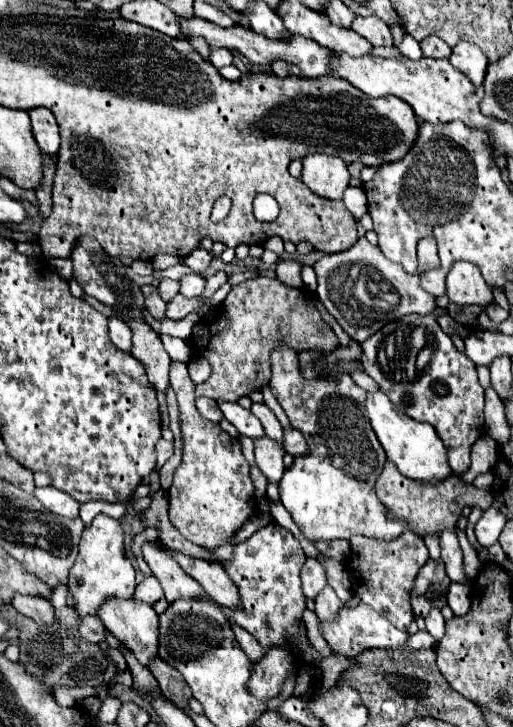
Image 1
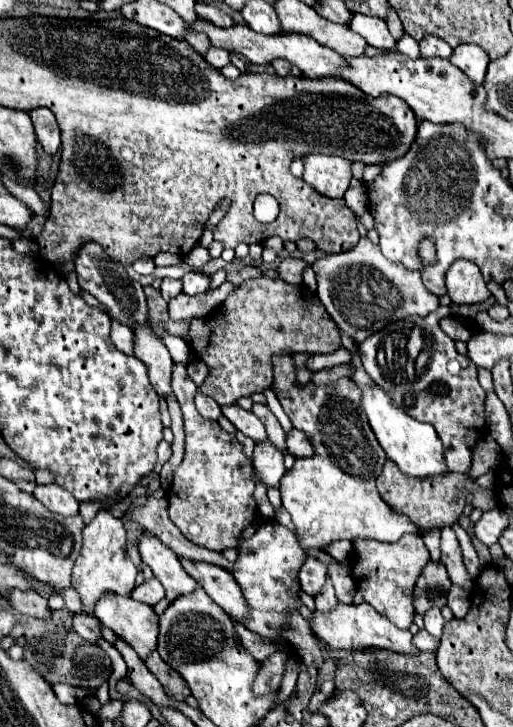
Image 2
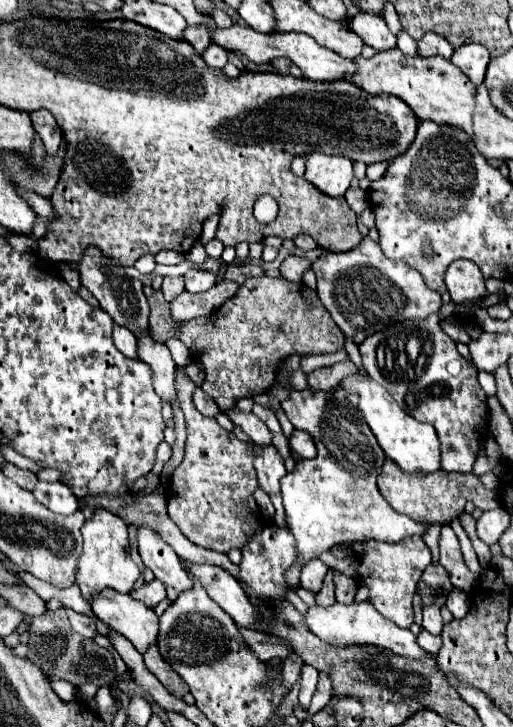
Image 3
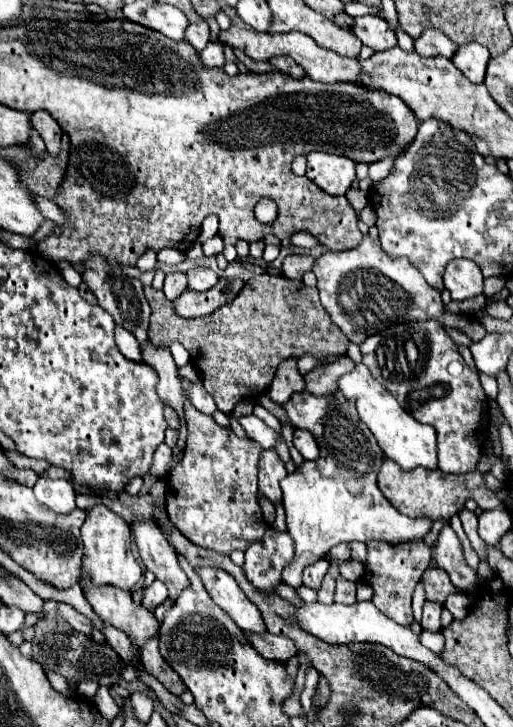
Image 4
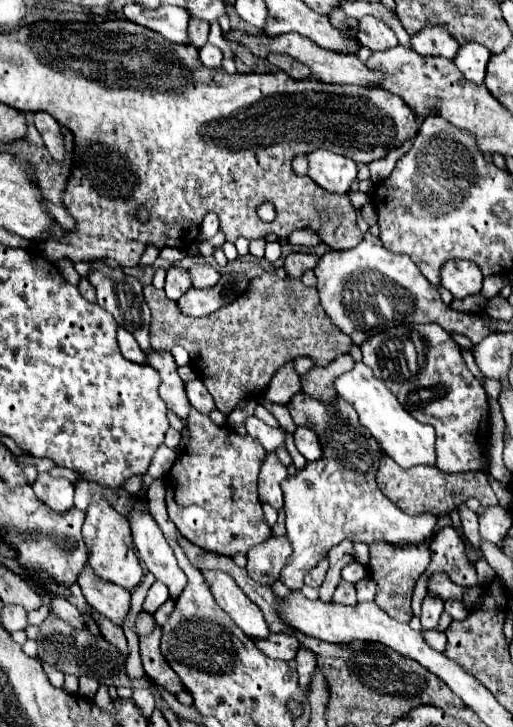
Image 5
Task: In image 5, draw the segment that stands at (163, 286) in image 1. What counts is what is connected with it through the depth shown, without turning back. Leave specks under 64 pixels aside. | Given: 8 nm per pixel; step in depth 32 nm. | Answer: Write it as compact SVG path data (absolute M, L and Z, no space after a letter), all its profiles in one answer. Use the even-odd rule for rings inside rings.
M172 266L166 274L166 296L172 298L172 300L178 300L180 296L184 296L188 290L190 290L192 282L190 282L190 272L186 268L178 268L178 266Z

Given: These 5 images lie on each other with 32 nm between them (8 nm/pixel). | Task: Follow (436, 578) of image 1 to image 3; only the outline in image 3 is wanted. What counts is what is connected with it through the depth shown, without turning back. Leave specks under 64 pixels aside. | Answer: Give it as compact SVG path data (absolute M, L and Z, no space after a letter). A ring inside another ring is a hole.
M430 564L424 570L418 588L422 592L424 604L438 604L438 606L442 606L444 598L454 590L454 586L450 584L448 572L444 568L440 568L438 564Z

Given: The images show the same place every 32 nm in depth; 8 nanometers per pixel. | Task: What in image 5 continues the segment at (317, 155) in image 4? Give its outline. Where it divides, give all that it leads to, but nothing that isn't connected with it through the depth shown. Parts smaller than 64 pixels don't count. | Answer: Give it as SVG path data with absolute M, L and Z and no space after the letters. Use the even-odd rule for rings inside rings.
M314 150L308 154L308 176L328 192L346 194L356 180L358 166L354 160L336 156L330 150Z

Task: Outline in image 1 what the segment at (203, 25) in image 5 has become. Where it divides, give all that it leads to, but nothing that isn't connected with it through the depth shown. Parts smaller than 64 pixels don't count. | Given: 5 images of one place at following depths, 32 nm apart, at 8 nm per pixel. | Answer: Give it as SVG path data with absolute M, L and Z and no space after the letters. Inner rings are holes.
M192 36L192 38L188 38L188 42L194 46L194 50L196 50L204 60L208 60L210 46L208 46L208 42L206 42L202 36Z

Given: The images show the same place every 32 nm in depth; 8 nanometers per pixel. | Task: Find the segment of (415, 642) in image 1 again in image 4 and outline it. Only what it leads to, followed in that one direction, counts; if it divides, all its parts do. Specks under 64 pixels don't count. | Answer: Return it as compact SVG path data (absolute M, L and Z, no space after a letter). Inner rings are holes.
M422 630L422 634L420 634L420 640L422 640L422 644L426 646L426 648L430 648L432 652L442 652L442 648L444 648L444 636L440 634L440 632L426 632L426 630Z

